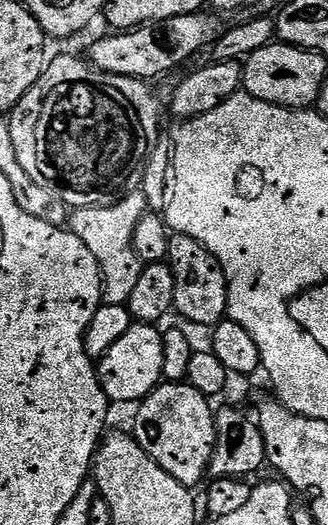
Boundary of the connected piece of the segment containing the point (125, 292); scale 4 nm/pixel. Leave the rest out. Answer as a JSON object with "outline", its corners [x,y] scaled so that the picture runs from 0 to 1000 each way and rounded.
{"outline":[[[439,366],[393,368],[348,390],[320,390],[311,398],[265,394],[220,400],[207,410],[207,434],[220,436],[253,463],[265,463],[265,478],[290,486],[308,510],[308,539],[314,545],[314,573],[326,581],[378,581],[393,571],[399,552],[424,541],[424,524],[436,510],[430,488],[412,478],[412,432],[424,417],[448,404]]]}

